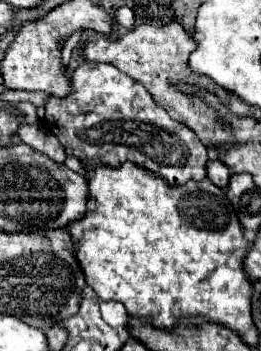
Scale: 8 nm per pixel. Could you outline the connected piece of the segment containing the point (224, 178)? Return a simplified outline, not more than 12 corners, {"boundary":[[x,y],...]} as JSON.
{"boundary":[[216,157],[206,165],[208,179],[226,187],[230,169]]}

